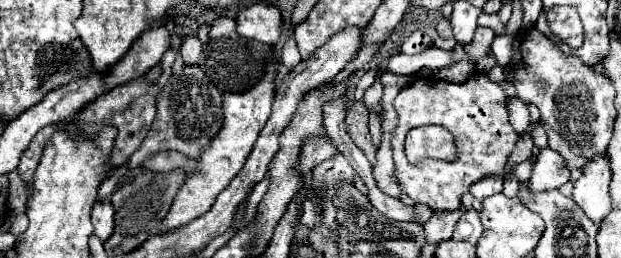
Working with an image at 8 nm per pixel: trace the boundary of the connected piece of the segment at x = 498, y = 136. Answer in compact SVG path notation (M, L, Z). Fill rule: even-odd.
M473 73L465 83L447 83L441 79L417 79L393 101L399 113L399 127L393 133L393 159L395 173L413 201L431 207L433 211L455 211L461 207L461 197L469 193L469 187L485 177L507 177L511 173L519 183L525 183L531 175L533 161L527 159L509 169L509 157L517 145L519 133L511 127L507 119L509 95L501 83L493 83L483 73ZM419 125L443 125L453 133L457 145L457 159L453 163L445 161L423 161L421 165L411 165L405 157L403 143L411 127Z

